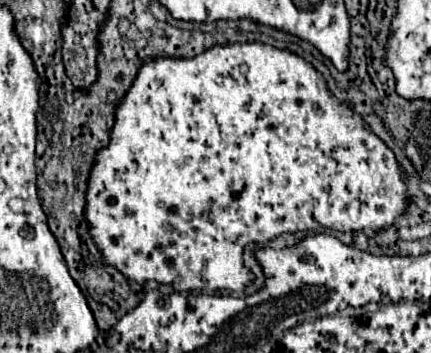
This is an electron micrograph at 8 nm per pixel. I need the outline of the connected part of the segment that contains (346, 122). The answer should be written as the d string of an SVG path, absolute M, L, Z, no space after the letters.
M235 42L225 46L211 46L193 58L169 58L157 56L145 60L135 76L135 82L123 96L123 102L115 108L115 126L111 128L109 146L95 154L95 166L91 166L87 182L87 206L83 218L89 224L89 234L101 252L103 264L115 266L127 280L145 284L147 280L157 280L159 284L169 284L177 292L191 290L231 290L243 292L253 280L253 272L243 264L243 248L247 244L265 244L281 234L297 234L301 230L329 228L337 232L357 232L357 230L385 230L403 216L407 208L407 184L405 172L397 162L393 150L373 134L363 118L351 110L347 102L333 98L325 84L321 72L317 72L301 56L273 48L265 42Z

